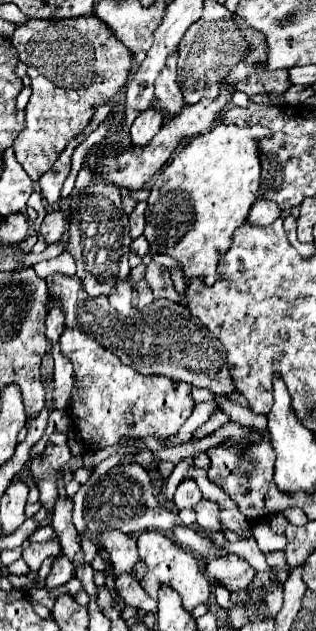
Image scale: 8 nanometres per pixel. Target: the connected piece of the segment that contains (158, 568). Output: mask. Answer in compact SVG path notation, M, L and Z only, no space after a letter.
M144 532L142 538L138 538L138 548L140 548L140 558L146 562L148 566L148 574L144 576L144 580L140 582L140 586L146 590L148 596L152 598L158 598L158 586L166 584L170 588L174 588L180 598L182 598L182 604L184 608L190 612L194 606L202 604L202 602L208 602L210 598L210 584L204 576L204 572L200 570L200 566L196 564L194 556L184 550L182 546L178 546L176 542L172 542L170 538L166 538L164 534L158 534L158 532Z

